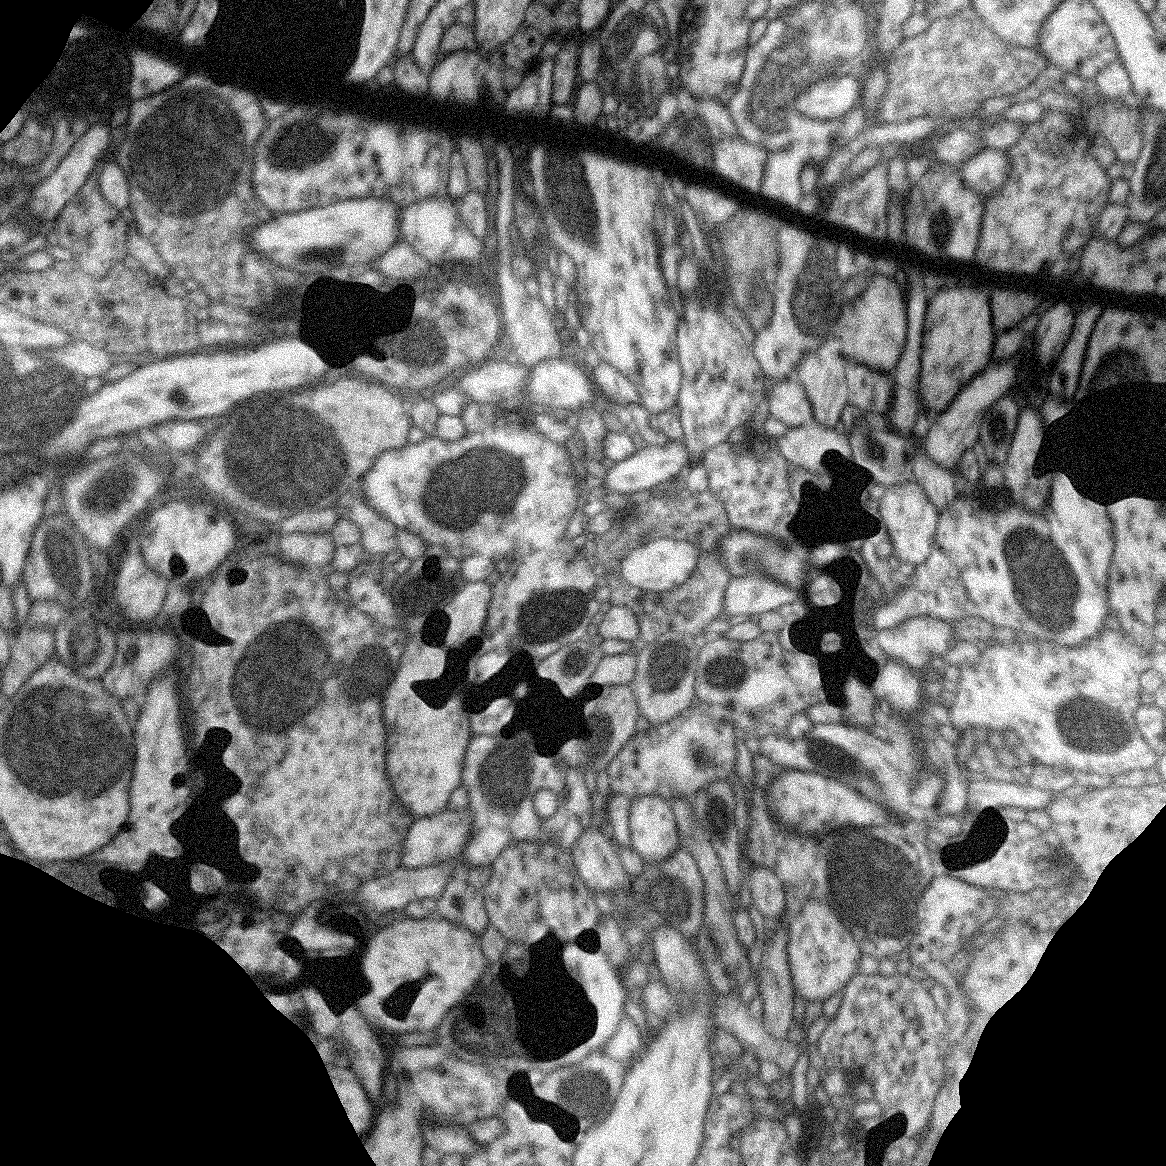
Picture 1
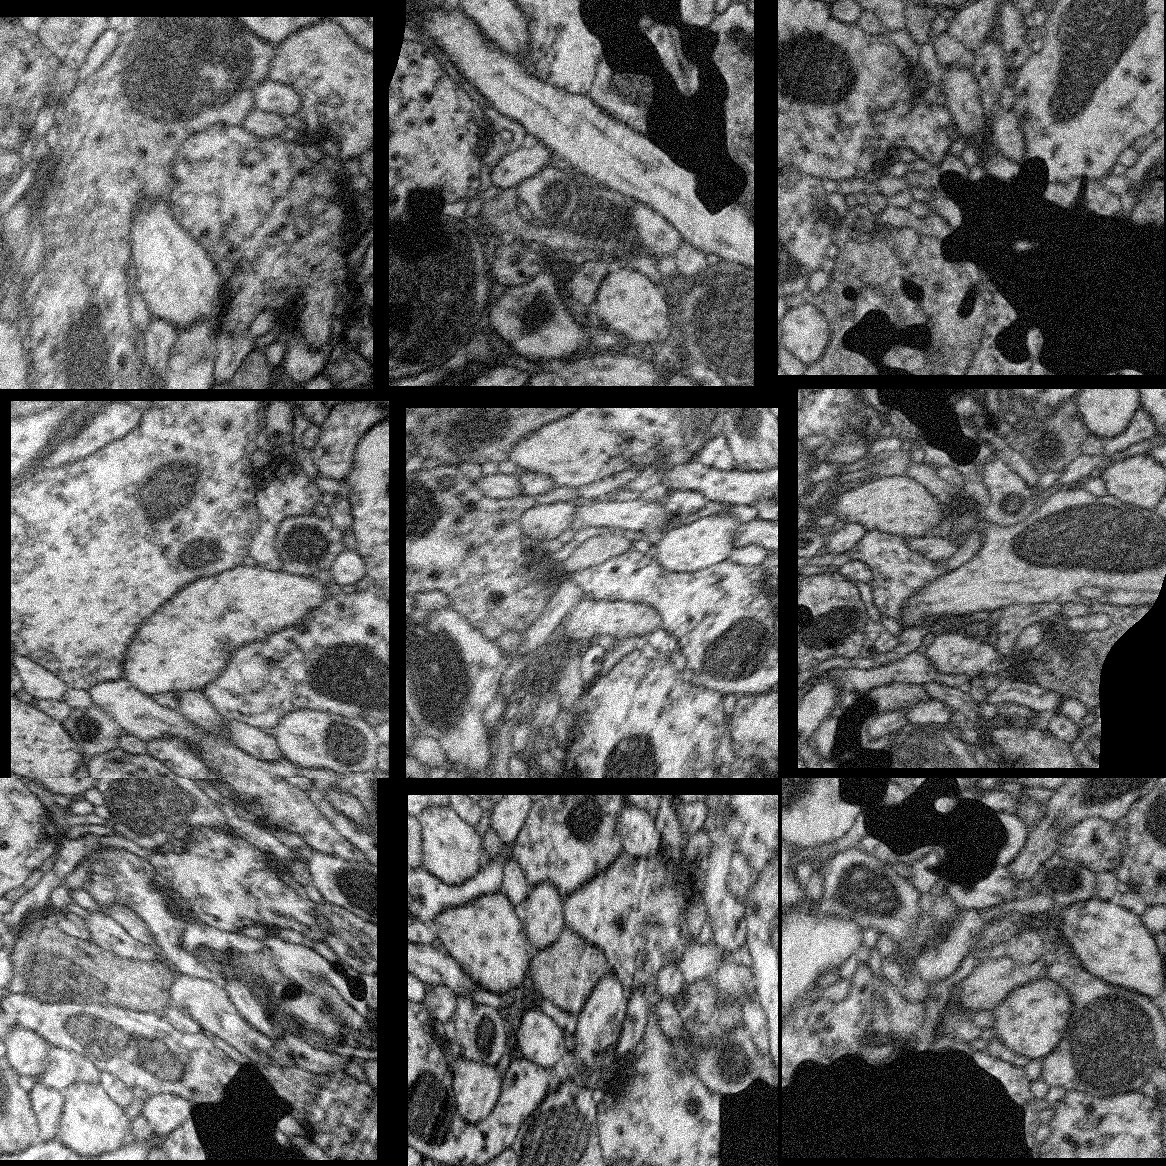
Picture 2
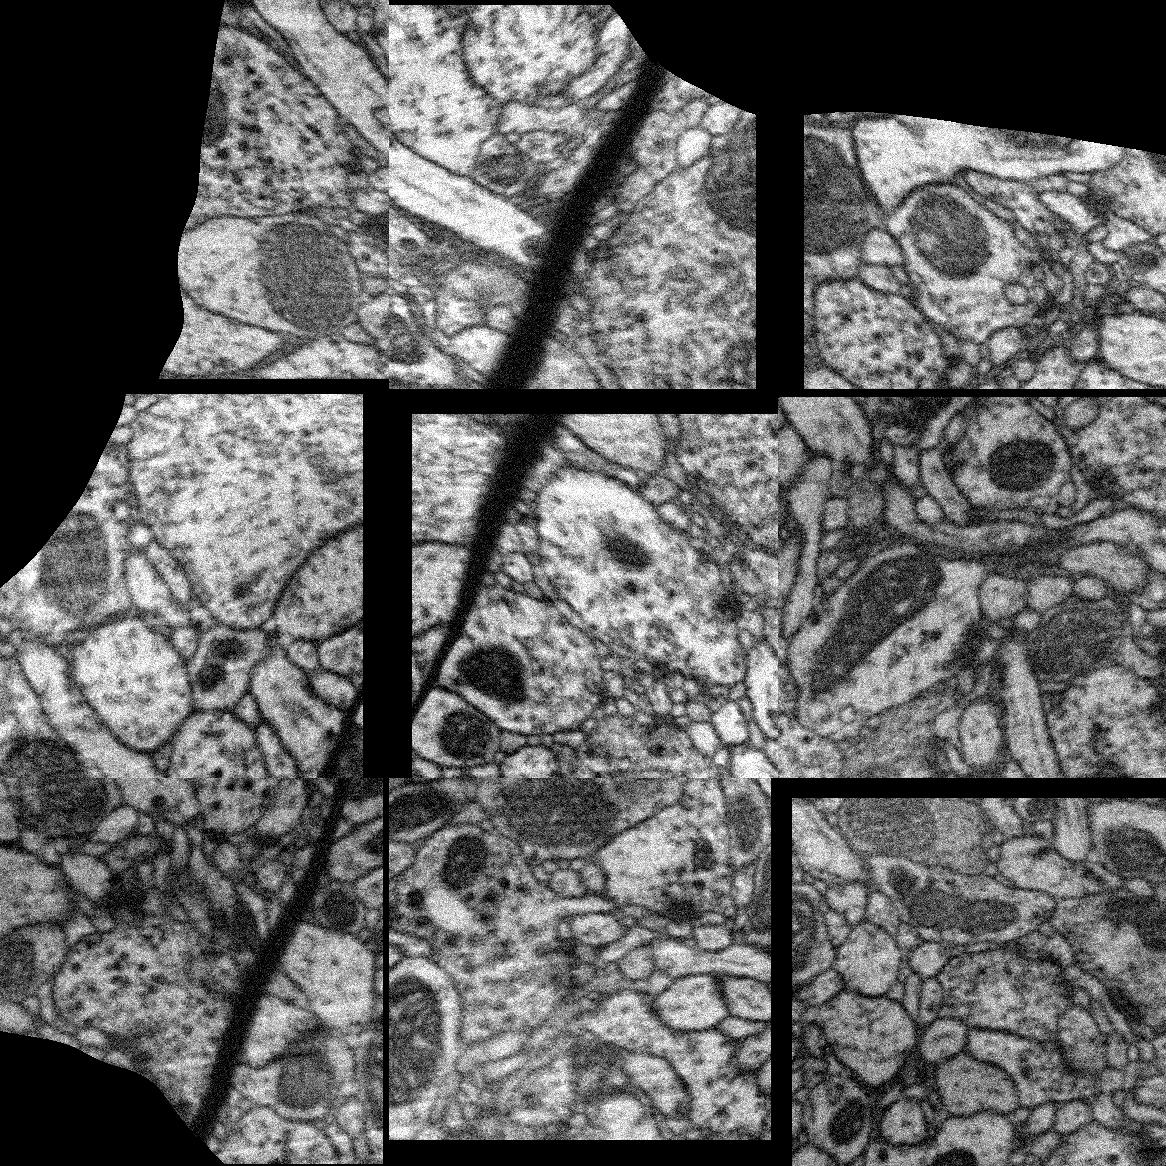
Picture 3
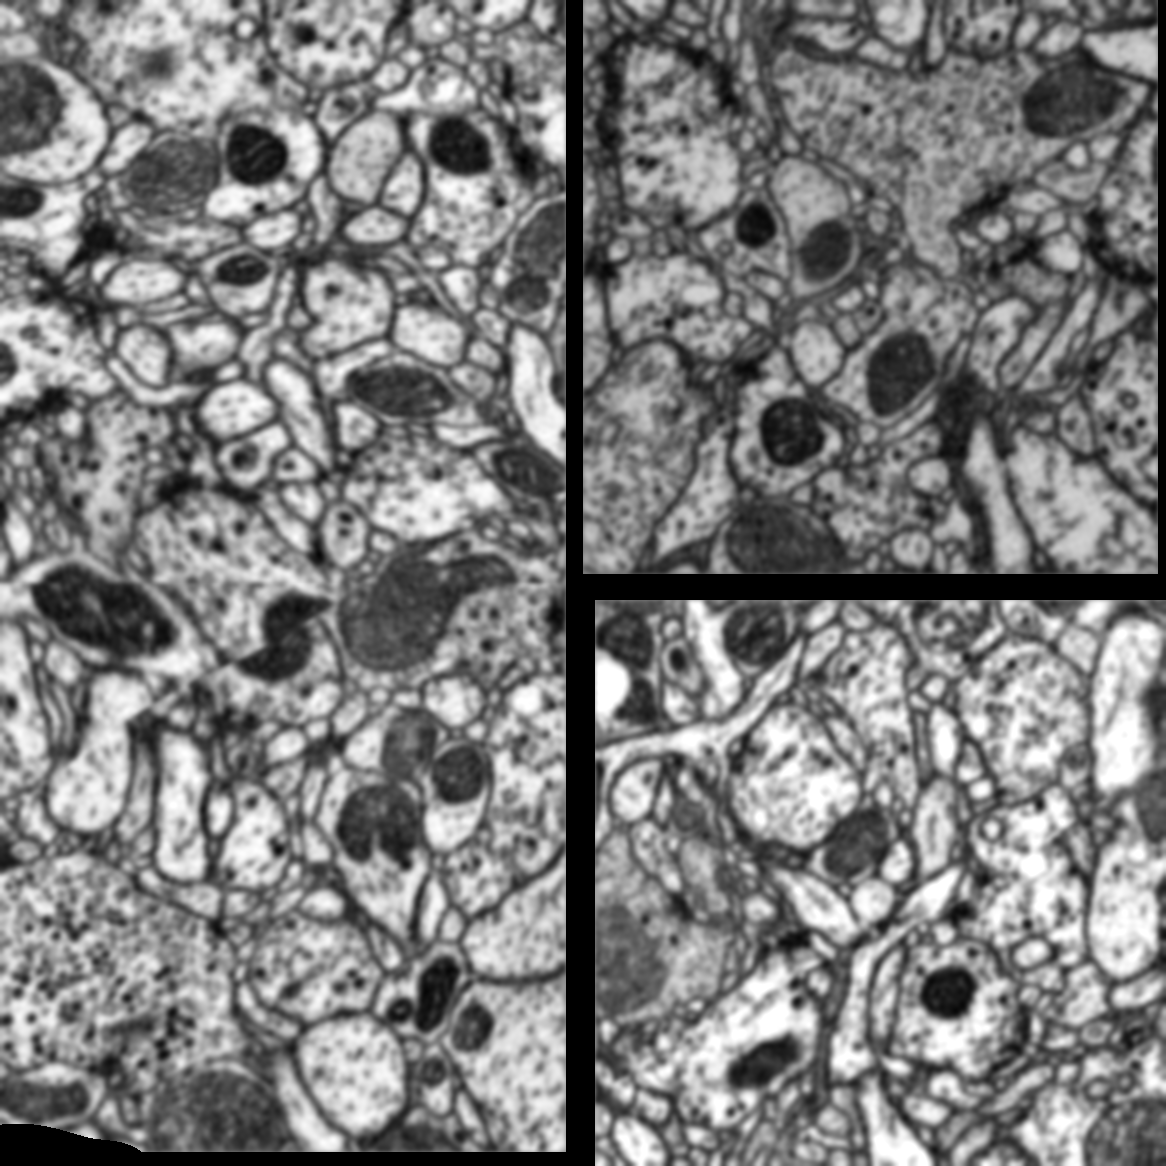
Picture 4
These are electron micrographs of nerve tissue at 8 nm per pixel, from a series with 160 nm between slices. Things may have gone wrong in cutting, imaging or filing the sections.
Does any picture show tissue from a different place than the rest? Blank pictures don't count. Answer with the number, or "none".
none

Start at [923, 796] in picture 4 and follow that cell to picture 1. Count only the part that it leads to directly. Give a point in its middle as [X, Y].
[565, 66]

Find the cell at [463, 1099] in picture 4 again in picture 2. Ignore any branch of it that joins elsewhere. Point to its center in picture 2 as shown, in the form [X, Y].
[41, 685]

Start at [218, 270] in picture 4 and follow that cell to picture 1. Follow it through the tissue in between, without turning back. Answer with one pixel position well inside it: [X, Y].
[998, 431]

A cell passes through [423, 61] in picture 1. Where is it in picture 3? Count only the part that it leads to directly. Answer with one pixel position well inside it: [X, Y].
[1132, 454]

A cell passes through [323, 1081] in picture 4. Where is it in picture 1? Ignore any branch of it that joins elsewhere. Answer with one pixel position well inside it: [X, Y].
[409, 973]

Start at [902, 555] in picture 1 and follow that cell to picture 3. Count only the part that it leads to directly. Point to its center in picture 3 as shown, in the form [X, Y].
[690, 1004]

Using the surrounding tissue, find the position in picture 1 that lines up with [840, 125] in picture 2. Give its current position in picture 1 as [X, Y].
[537, 501]

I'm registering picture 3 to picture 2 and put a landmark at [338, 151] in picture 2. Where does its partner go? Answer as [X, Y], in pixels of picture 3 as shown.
[962, 315]

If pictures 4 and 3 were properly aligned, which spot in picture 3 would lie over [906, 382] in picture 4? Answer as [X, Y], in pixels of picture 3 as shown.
[485, 276]

